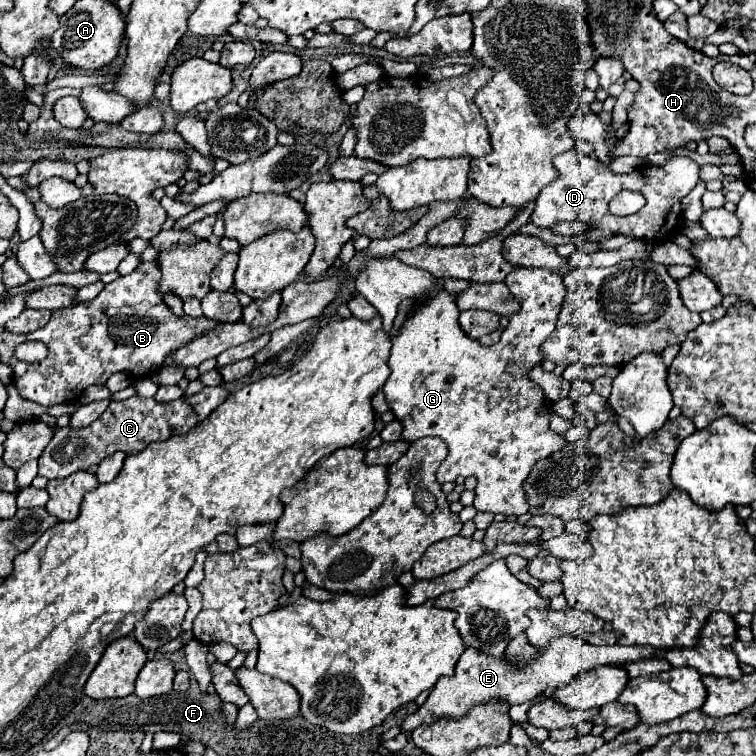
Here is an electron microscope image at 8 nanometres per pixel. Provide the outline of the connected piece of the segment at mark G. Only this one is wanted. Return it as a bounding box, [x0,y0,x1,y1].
[356,258,568,516]

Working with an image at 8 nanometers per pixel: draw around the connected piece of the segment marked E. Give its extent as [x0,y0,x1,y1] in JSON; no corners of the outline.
[400,636,654,730]

